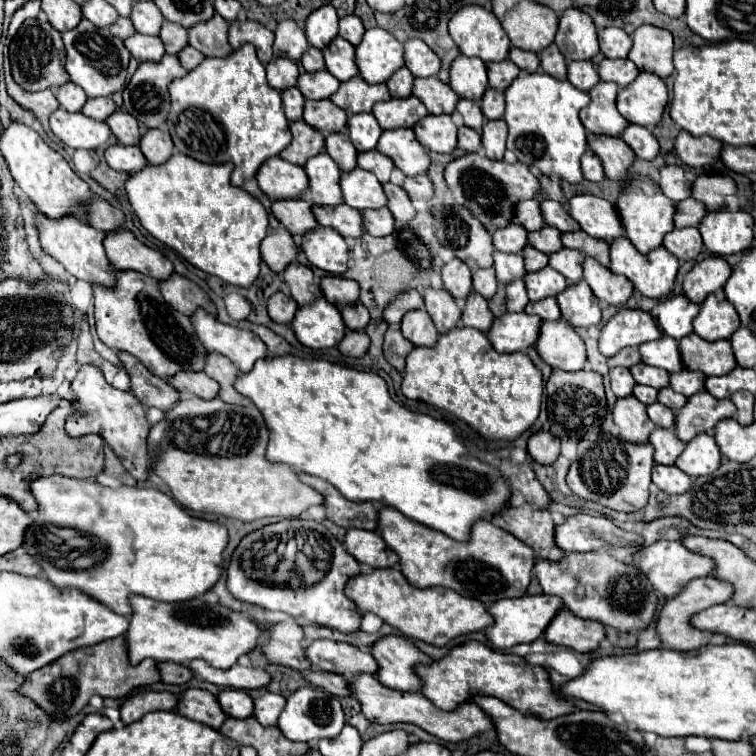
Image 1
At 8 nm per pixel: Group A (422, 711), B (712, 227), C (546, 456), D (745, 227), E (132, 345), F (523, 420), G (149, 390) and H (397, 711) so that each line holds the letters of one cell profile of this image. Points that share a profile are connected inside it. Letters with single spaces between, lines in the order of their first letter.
A H
B D
C
E
F
G

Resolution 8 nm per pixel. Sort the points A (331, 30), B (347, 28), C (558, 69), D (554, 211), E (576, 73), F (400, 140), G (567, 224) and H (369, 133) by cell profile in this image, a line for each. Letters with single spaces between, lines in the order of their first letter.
A
B
C
D G
E
F
H

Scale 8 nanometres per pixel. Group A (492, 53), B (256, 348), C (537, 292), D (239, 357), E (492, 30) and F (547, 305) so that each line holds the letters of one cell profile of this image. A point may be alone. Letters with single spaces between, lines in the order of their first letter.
A E
B D
C
F

